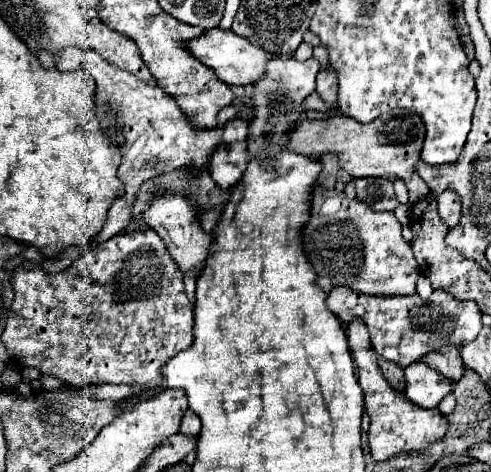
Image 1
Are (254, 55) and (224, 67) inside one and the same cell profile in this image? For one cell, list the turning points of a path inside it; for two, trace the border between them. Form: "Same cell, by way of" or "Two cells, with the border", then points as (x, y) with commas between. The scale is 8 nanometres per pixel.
Same cell, by way of (224, 64)

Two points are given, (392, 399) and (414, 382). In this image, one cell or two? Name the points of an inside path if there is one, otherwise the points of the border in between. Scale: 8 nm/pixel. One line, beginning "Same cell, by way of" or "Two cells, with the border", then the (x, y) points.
Two cells, with the border (402, 391), (402, 393), (407, 397), (407, 400), (409, 400), (409, 402), (412, 402), (415, 406), (420, 406), (421, 408), (428, 409), (437, 408)

